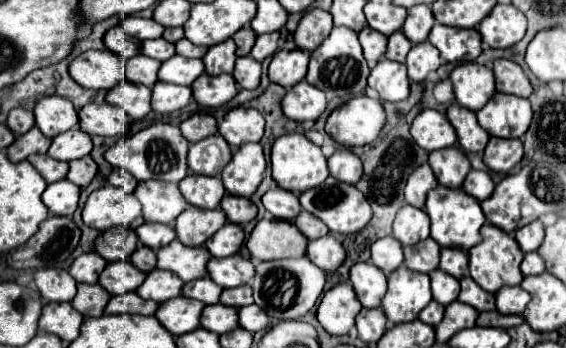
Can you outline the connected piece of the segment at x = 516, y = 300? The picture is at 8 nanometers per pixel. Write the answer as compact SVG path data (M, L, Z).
M505 286L497 294L497 310L501 314L523 314L527 304L531 302L531 294L527 294L521 286Z

